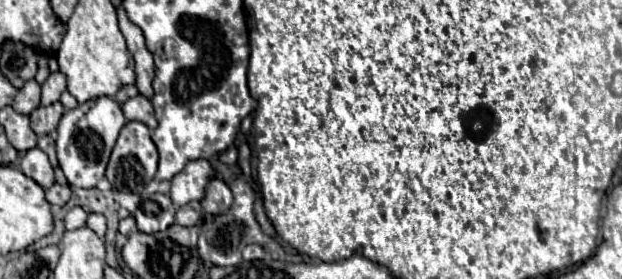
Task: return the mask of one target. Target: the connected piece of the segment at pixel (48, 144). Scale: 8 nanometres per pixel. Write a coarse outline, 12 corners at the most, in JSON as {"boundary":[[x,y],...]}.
{"boundary":[[54,137],[38,139],[38,147],[48,155],[52,167],[58,167]]}

